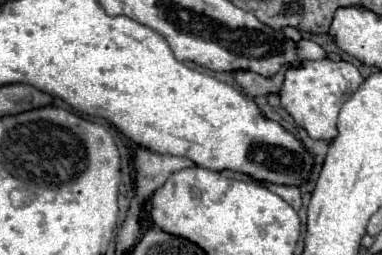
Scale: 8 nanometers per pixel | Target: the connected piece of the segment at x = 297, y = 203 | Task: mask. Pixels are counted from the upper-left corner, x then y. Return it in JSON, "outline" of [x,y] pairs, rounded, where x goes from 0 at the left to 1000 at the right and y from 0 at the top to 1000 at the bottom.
{"outline":[[[691,718],[707,749],[717,749],[723,765],[733,765],[749,796],[759,796],[775,827],[791,812],[791,765],[785,765],[785,741],[780,733],[743,733],[743,725],[707,725],[707,718]]]}

